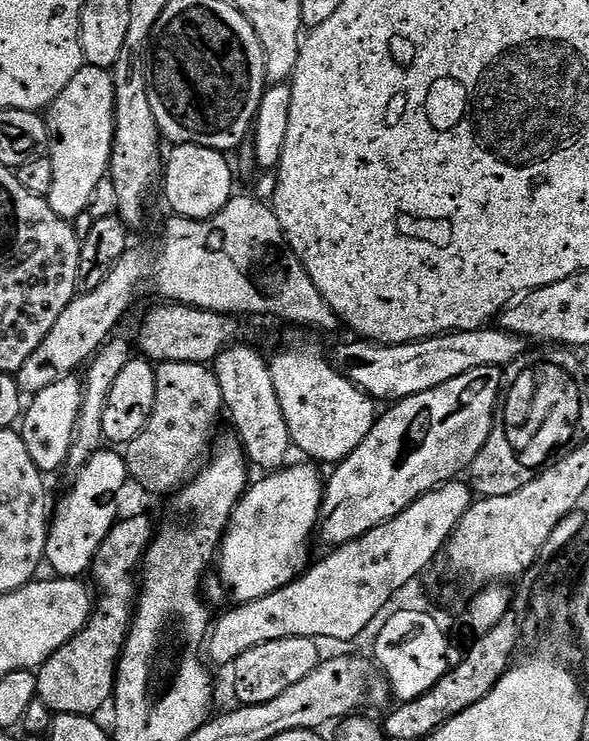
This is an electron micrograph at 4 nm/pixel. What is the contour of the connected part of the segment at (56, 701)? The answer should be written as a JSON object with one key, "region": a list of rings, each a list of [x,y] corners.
{"region":[[[128,516],[117,519],[112,529],[106,534],[102,546],[98,546],[98,554],[92,560],[90,576],[96,579],[95,591],[98,595],[94,600],[92,617],[87,626],[82,629],[66,646],[59,648],[45,664],[40,665],[36,672],[38,682],[37,697],[54,714],[78,714],[92,716],[104,703],[113,699],[116,690],[116,674],[120,667],[120,655],[124,653],[124,643],[128,640],[128,632],[132,628],[132,617],[136,610],[138,599],[138,577],[142,572],[144,554],[152,543],[154,527],[148,516]]]}

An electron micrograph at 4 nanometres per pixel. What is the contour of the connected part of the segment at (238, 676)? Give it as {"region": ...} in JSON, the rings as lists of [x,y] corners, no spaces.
{"region":[[[287,636],[270,642],[262,642],[262,646],[254,646],[254,650],[246,650],[231,665],[232,684],[236,687],[236,696],[241,705],[261,704],[278,698],[278,694],[290,690],[290,686],[302,682],[306,674],[310,674],[320,665],[321,645],[310,636]]]}

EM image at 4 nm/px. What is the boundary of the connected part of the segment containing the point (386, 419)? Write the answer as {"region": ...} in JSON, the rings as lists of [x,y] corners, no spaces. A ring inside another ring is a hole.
{"region":[[[478,366],[474,370],[466,370],[466,374],[458,374],[458,378],[450,378],[450,382],[434,390],[395,401],[389,412],[381,411],[370,434],[366,434],[364,441],[331,469],[332,477],[327,477],[324,501],[320,507],[319,539],[324,539],[328,546],[361,540],[367,532],[402,514],[406,506],[432,492],[438,485],[467,473],[482,446],[486,446],[486,438],[490,438],[501,391],[501,369]]]}

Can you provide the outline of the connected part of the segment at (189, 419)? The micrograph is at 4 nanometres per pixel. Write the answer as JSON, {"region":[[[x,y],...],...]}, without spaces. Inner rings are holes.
{"region":[[[163,361],[156,370],[156,397],[150,422],[126,446],[128,475],[152,492],[175,493],[205,463],[225,411],[215,367],[198,362]]]}

